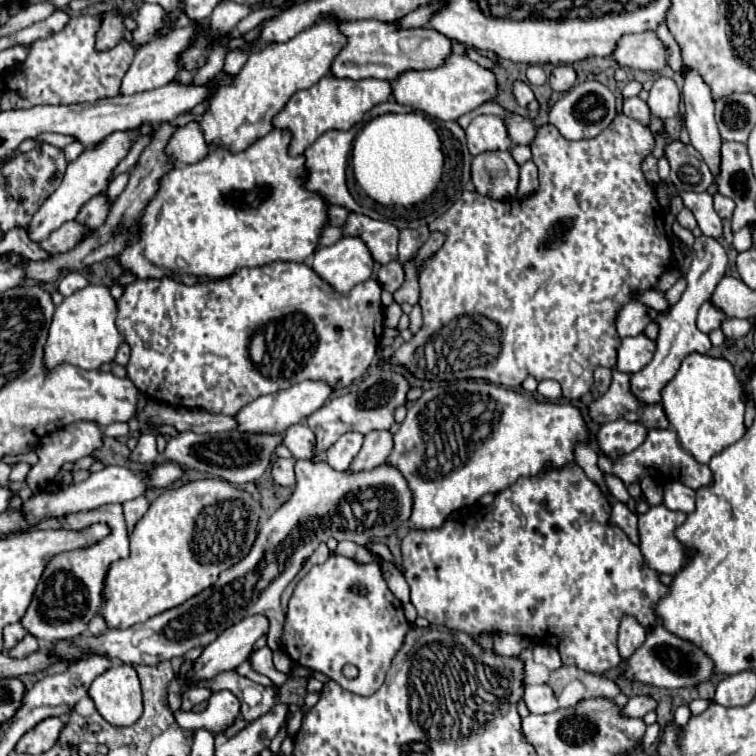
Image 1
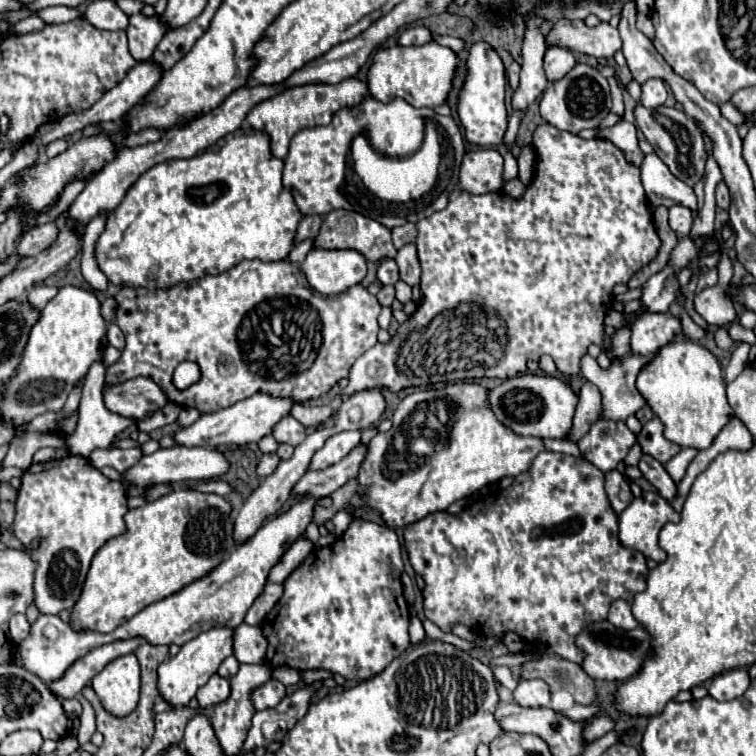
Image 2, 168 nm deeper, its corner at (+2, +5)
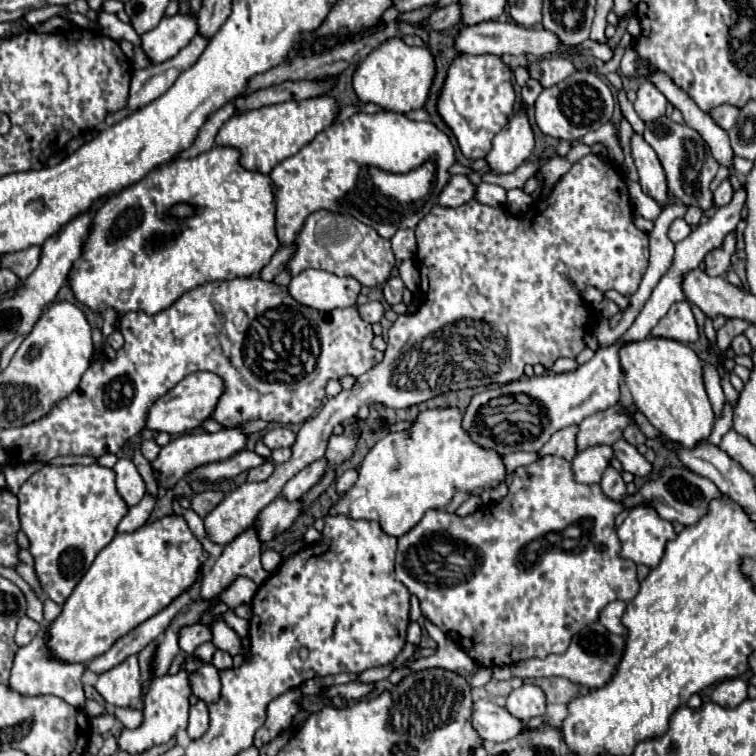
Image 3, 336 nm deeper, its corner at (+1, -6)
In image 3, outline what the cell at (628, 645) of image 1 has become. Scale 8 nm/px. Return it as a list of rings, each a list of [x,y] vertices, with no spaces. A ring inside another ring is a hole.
[[[614,600],[614,602],[610,602],[610,604],[600,612],[598,622],[600,622],[604,628],[608,628],[612,634],[624,636],[624,634],[626,634],[626,628],[624,628],[622,622],[620,622],[624,610],[626,610],[626,604],[624,604],[622,600]]]

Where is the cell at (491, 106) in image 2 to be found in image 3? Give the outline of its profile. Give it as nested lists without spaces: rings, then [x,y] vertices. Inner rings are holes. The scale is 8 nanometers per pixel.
[[[482,54],[456,56],[452,60],[436,108],[444,124],[454,132],[460,152],[470,160],[478,160],[488,154],[492,138],[504,128],[504,124],[508,124],[514,104],[516,92],[512,84],[512,72],[504,66],[500,56]]]

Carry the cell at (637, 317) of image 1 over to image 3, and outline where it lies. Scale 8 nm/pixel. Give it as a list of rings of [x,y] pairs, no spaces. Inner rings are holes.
[[[730,232],[728,238],[724,240],[722,248],[716,248],[706,254],[704,264],[706,264],[706,274],[708,276],[724,276],[728,266],[730,266],[730,256],[734,254],[736,246],[736,232]]]

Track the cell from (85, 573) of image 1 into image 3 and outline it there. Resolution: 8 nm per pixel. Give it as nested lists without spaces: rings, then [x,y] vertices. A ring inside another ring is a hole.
[[[44,464],[20,486],[18,500],[20,526],[30,540],[30,552],[36,560],[42,590],[50,600],[64,604],[98,552],[112,542],[116,526],[128,512],[128,506],[116,492],[116,474],[112,468],[98,464]]]

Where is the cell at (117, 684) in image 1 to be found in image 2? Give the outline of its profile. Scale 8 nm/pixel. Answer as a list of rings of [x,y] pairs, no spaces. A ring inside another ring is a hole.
[[[135,655],[111,661],[93,677],[93,691],[113,717],[127,717],[139,703],[139,663]]]

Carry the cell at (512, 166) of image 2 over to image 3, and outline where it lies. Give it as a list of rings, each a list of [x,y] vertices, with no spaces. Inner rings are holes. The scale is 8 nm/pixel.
[[[482,182],[478,188],[476,188],[476,194],[474,198],[482,204],[488,204],[488,206],[504,206],[506,204],[506,190],[498,184],[486,184]]]

